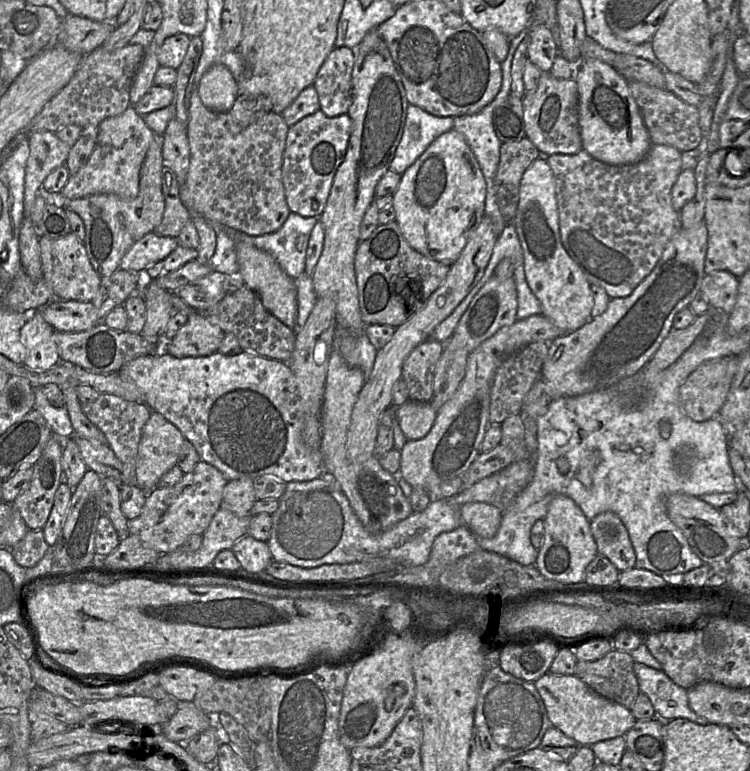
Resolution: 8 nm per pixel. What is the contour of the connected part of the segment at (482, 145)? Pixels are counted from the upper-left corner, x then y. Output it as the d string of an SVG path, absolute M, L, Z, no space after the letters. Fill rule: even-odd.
M491 102L476 114L453 117L453 129L464 136L479 163L486 181L485 215L492 219L500 236L508 222L500 213L494 187L502 144L493 128L496 107L496 103Z

